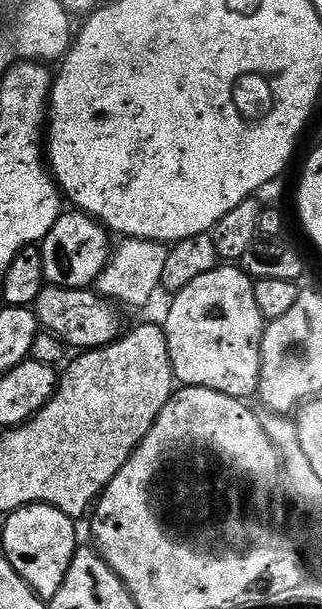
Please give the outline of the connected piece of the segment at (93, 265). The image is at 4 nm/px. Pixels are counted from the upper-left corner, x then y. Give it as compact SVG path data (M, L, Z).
M78 210L64 211L53 230L41 241L47 284L56 288L90 289L111 258L113 243L110 239L107 229L95 217Z

